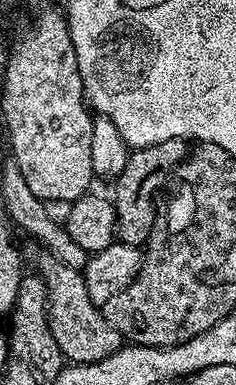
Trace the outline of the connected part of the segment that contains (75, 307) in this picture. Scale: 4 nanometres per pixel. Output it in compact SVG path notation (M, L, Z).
M40 253L36 267L48 290L50 333L54 333L54 341L58 341L58 349L65 360L69 364L100 362L114 354L122 346L120 334L114 325L110 325L110 321L106 321L106 317L102 317L99 306L90 297L83 274L62 265L62 261L47 253Z

